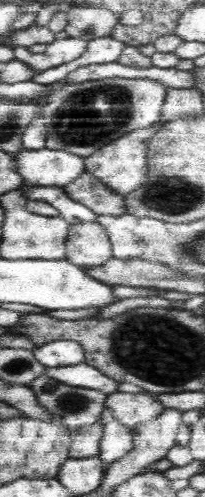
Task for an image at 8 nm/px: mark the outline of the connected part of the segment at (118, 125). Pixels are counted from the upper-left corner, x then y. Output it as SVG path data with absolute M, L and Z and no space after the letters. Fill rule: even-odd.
M118 76L81 83L79 86L71 84L61 87L49 95L48 101L41 108L46 126L44 146L65 149L82 157L89 156L105 148L105 145L113 144L125 133L162 122L169 88L169 85L153 77Z

